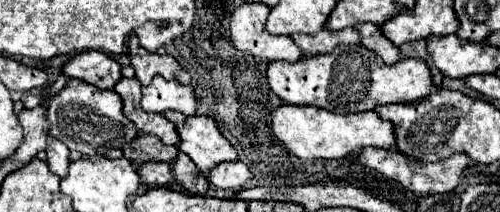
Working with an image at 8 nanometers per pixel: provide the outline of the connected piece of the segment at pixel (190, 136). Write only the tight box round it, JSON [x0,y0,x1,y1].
[163,112,237,172]

